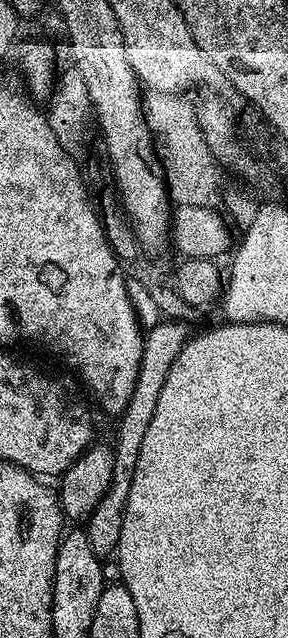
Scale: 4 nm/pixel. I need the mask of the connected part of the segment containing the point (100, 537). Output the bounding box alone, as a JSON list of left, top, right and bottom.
[83,319,187,557]

